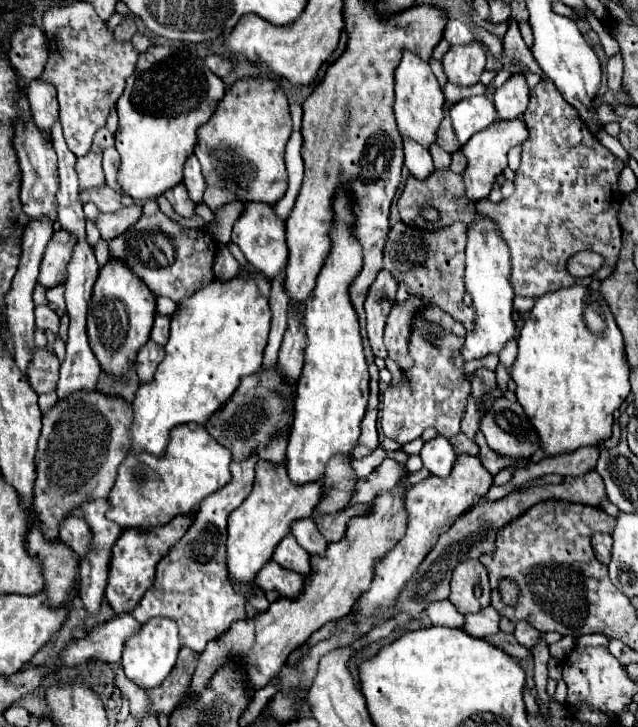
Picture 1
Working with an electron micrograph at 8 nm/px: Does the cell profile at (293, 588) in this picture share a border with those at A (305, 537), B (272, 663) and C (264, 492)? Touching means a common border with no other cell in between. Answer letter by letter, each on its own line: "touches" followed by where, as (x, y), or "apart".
A: apart
B: touches (296, 595)
C: touches (259, 571)

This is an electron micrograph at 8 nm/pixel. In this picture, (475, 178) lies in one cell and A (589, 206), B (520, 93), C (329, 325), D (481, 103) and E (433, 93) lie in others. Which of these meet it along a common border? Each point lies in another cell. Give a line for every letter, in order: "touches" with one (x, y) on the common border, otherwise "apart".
A: touches (527, 129)
B: touches (510, 119)
C: apart
D: touches (479, 131)
E: apart

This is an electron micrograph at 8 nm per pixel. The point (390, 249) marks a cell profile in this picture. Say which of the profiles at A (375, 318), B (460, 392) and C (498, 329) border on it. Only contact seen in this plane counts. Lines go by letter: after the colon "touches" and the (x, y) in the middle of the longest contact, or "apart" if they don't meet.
A: touches (391, 274)
B: touches (450, 315)
C: touches (464, 259)

